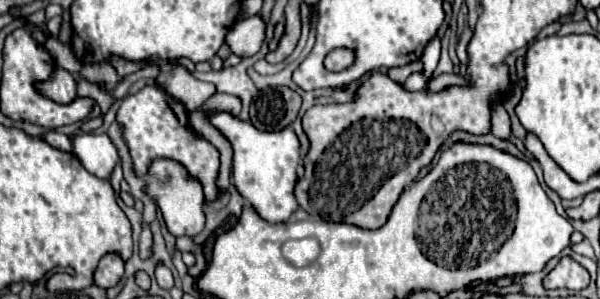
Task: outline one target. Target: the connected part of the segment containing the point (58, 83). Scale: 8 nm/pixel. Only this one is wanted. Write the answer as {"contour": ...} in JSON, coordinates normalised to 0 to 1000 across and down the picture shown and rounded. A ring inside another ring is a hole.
{"contour":[[[92,227],[82,281],[62,281],[62,301],[75,308],[75,321],[82,321],[85,334],[112,348],[115,334],[122,334],[122,321],[128,321],[128,268],[118,241]]]}

